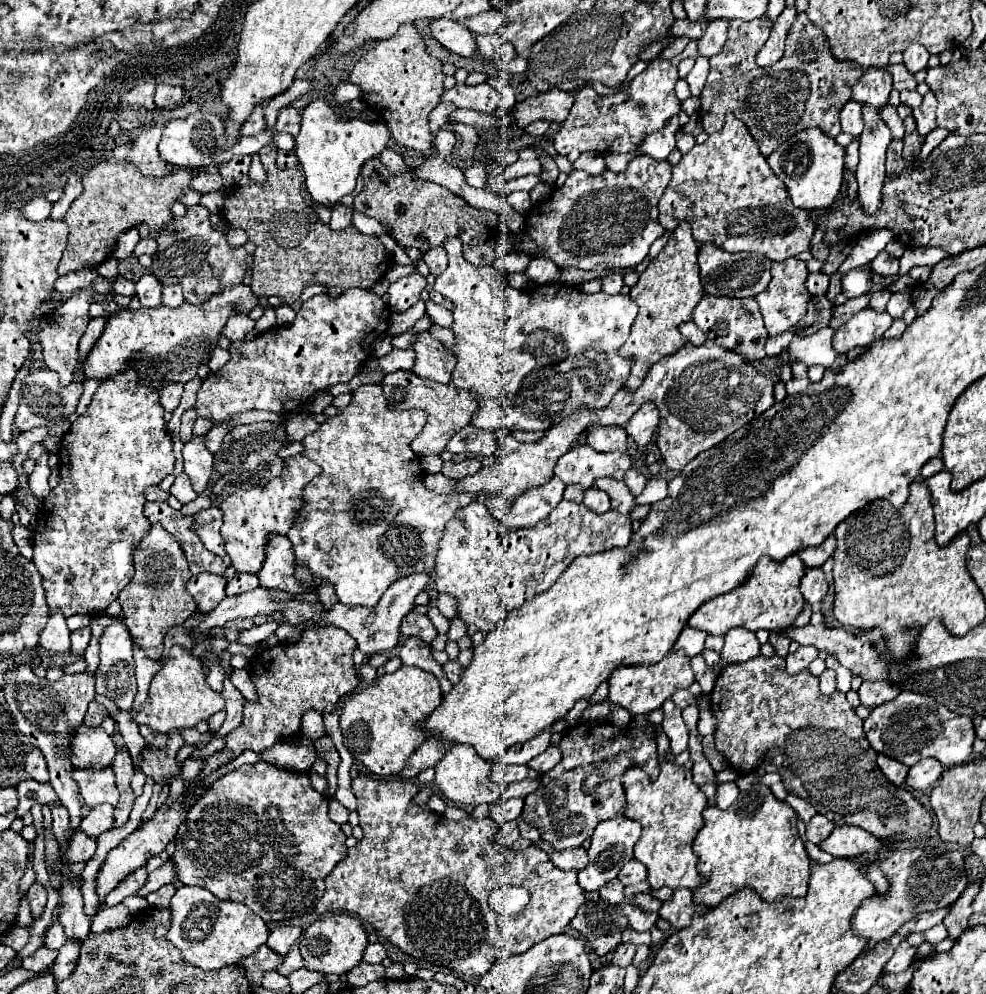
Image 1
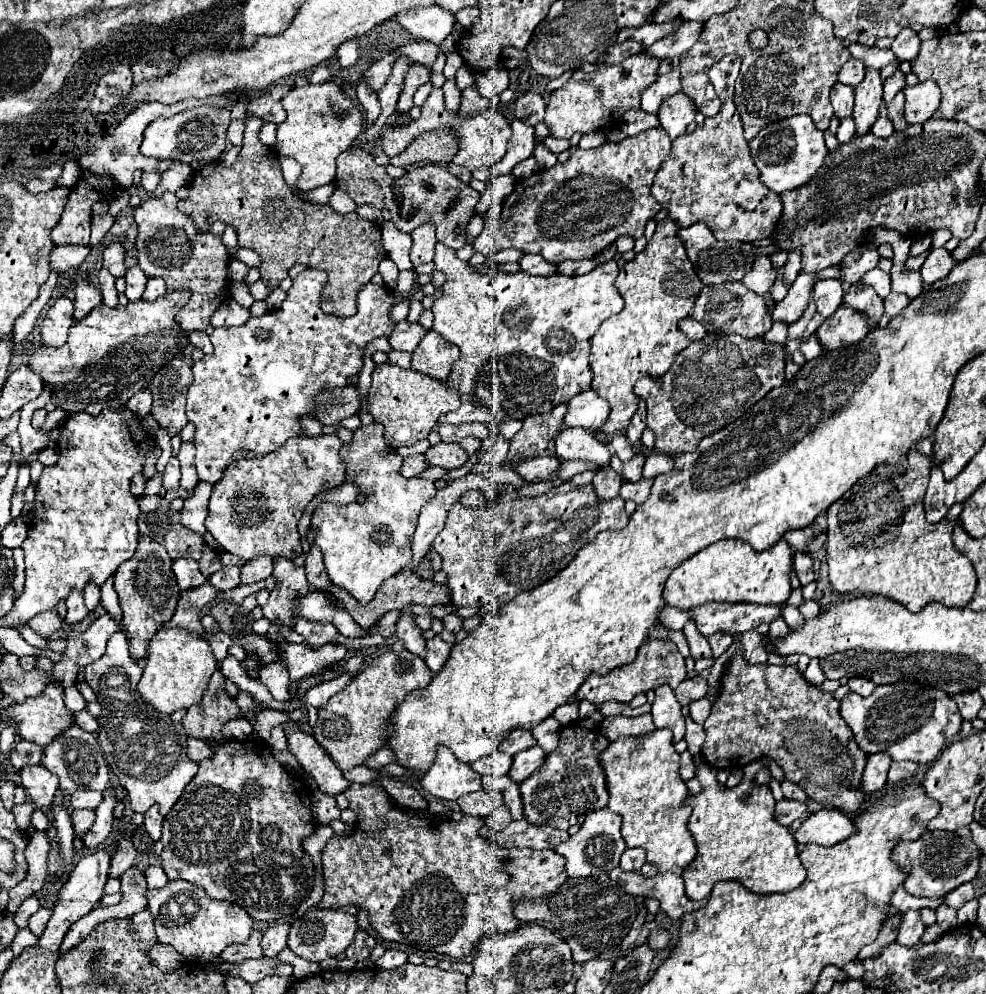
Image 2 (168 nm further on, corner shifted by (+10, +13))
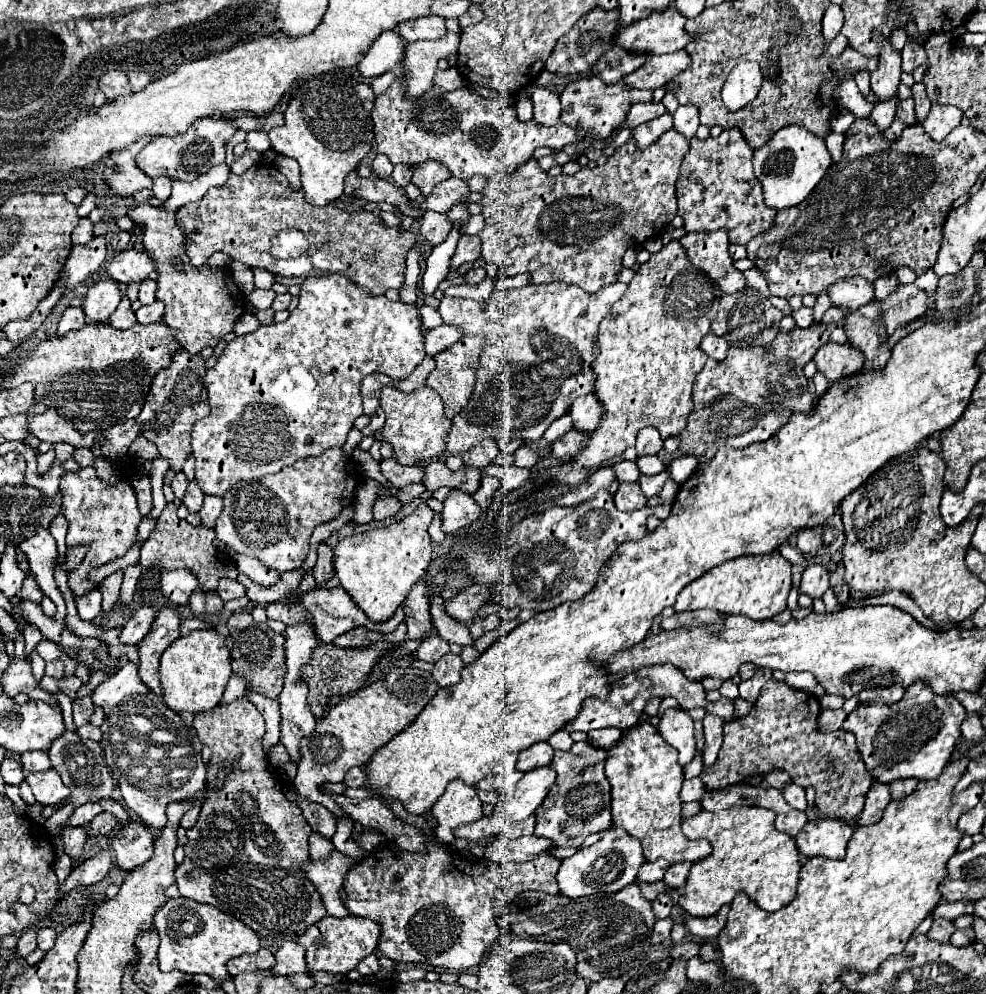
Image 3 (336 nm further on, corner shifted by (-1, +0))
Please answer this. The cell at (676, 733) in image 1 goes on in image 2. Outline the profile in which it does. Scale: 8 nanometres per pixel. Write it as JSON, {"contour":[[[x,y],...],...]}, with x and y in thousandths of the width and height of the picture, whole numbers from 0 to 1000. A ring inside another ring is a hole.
{"contour":[[[669,689],[665,693],[661,723],[665,731],[677,731],[684,737],[684,747],[694,741],[694,719],[690,715],[690,707],[684,701],[684,695],[677,689]]]}

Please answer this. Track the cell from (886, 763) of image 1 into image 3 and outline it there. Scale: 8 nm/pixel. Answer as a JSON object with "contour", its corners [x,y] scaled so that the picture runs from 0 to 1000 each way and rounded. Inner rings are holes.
{"contour":[[[885,787],[879,805],[877,805],[877,813],[873,817],[873,823],[869,825],[869,831],[881,831],[881,829],[889,829],[894,825],[894,819],[898,815],[898,811],[904,807],[902,801],[902,789],[894,789],[894,787]]]}

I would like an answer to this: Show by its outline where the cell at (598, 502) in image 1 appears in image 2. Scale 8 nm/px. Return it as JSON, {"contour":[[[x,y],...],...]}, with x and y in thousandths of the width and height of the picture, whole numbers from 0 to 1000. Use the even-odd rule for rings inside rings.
{"contour":[[[613,472],[602,478],[600,490],[602,490],[602,494],[606,494],[609,502],[621,502],[627,498],[627,492],[631,486],[633,484],[621,472]]]}

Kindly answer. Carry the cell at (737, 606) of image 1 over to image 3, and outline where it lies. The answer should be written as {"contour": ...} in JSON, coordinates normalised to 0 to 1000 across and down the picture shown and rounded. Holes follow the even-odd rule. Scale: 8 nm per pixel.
{"contour":[[[788,553],[786,557],[743,561],[695,590],[695,594],[691,594],[691,598],[687,600],[685,616],[719,612],[731,618],[754,618],[764,624],[780,624],[798,612],[800,594],[802,565],[796,563]]]}

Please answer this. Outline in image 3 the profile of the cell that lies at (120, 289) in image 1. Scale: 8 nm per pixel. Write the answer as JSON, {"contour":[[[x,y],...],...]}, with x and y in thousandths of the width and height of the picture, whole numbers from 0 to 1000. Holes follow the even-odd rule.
{"contour":[[[129,249],[119,254],[117,260],[109,266],[109,276],[123,286],[145,284],[155,272],[157,272],[157,266],[151,254],[139,252],[139,249]]]}

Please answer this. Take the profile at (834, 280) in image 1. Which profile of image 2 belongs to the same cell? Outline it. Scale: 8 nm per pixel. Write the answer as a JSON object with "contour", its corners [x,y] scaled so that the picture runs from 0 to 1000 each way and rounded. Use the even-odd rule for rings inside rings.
{"contour":[[[832,281],[824,291],[828,311],[836,319],[842,319],[850,311],[850,307],[854,305],[854,297],[856,291],[854,285],[850,285],[850,281]]]}

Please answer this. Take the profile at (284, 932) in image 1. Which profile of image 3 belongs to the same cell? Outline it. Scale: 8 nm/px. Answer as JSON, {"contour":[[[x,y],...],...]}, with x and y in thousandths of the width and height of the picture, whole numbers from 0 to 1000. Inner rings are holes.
{"contour":[[[287,948],[287,952],[279,958],[279,980],[285,982],[297,982],[297,980],[307,980],[311,978],[309,970],[309,956],[301,948]]]}

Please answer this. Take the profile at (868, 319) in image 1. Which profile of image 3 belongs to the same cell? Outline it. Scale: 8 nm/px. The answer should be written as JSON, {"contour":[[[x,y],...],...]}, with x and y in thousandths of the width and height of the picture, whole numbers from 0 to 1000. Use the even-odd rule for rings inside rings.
{"contour":[[[841,344],[833,348],[825,364],[829,368],[829,374],[837,376],[841,384],[849,384],[849,380],[859,380],[869,376],[873,372],[875,360],[863,346],[853,348],[853,346]]]}

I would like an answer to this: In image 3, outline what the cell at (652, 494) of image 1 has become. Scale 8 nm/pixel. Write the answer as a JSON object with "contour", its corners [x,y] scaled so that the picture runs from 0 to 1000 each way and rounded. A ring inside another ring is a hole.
{"contour":[[[693,459],[683,463],[683,467],[678,469],[678,477],[687,487],[691,487],[691,485],[697,485],[697,481],[707,473],[707,469],[709,469],[709,463],[705,459]]]}

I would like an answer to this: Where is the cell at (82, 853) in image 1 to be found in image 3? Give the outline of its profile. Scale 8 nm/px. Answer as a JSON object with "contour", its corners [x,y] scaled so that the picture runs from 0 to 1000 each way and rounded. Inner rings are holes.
{"contour":[[[102,817],[102,819],[98,819],[98,823],[94,823],[94,827],[90,829],[90,833],[92,833],[94,839],[106,841],[106,839],[111,839],[119,829],[121,829],[121,825],[119,825],[115,819]]]}

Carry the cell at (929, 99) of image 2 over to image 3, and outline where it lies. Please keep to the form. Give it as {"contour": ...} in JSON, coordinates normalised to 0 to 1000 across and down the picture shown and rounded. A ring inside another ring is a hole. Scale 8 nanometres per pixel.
{"contour":[[[946,105],[940,121],[936,123],[936,129],[948,143],[954,143],[967,129],[975,125],[975,119],[977,115],[975,111],[971,111],[971,107]]]}

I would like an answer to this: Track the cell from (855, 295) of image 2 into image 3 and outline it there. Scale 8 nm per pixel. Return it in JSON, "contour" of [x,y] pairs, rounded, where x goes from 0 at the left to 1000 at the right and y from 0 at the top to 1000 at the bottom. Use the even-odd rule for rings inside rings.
{"contour":[[[887,302],[865,312],[859,318],[857,332],[865,350],[877,360],[877,372],[894,372],[900,368],[904,350],[898,346],[898,328],[891,322],[891,306]]]}

